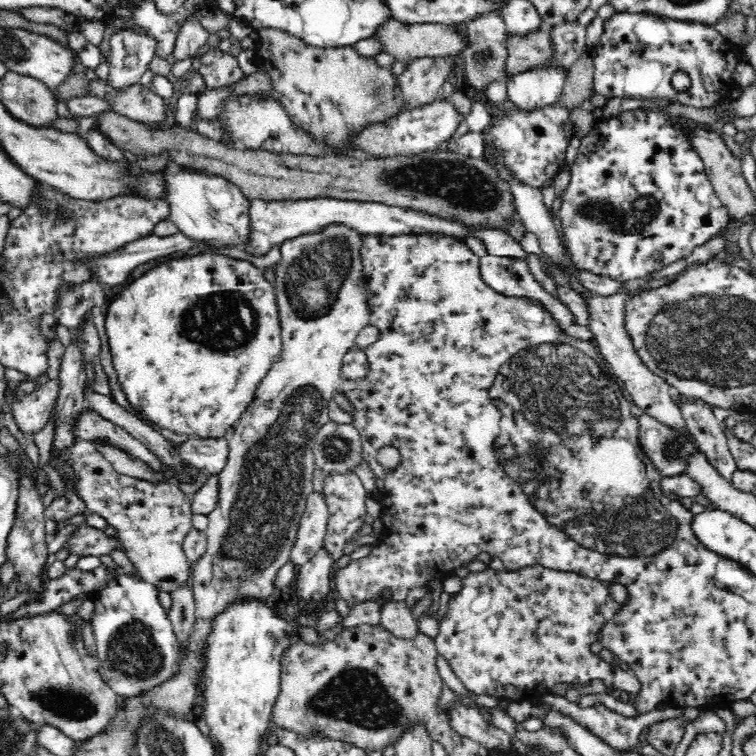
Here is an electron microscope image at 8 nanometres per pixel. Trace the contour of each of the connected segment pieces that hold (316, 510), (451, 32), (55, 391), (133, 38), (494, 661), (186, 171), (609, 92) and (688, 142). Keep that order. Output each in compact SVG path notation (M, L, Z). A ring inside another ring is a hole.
M312 493L300 521L294 546L290 550L290 562L302 566L321 551L327 533L329 509L323 493Z
M394 20L384 31L378 32L384 37L385 50L393 53L398 60L408 63L416 56L434 56L434 54L458 54L463 48L463 36L455 31L455 28L440 24L412 24L404 26Z
M60 376L56 380L48 380L46 384L42 384L34 392L28 394L20 404L13 404L12 409L14 410L15 422L24 434L38 433L45 426L60 400L62 384L64 383L60 381Z
M131 28L121 29L112 34L110 44L110 70L108 81L116 88L126 88L134 82L140 81L140 77L149 68L150 60L157 54L157 39L151 35L138 35Z
M534 564L519 568L516 571L506 571L505 573L496 572L494 569L487 569L479 573L469 574L463 579L465 587L455 595L448 596L440 616L439 634L434 639L437 652L440 656L446 658L450 668L463 681L467 690L477 694L487 694L494 696L501 701L512 700L514 702L534 701L540 699L544 694L551 693L556 684L571 684L572 686L586 686L592 680L600 680L606 688L610 690L625 690L626 692L636 693L639 690L639 682L636 675L631 669L622 670L608 656L607 661L604 653L592 652L592 644L600 642L601 632L603 628L610 622L612 616L619 606L610 596L608 586L596 579L582 576L575 572L564 572L562 570L548 568L546 565Z
M172 164L162 172L162 188L166 202L170 205L170 218L179 230L186 236L196 240L205 240L213 244L236 244L244 240L248 232L248 214L251 199L245 195L243 190L236 184L218 175L210 175L198 169L190 169L190 166L178 166Z
M617 12L604 24L604 34L598 44L591 46L594 50L594 92L607 99L615 96L622 98L672 98L676 102L694 108L716 106L728 88L736 82L734 74L742 62L742 54L734 54L734 44L724 38L716 28L700 23L665 19L652 13ZM676 72L684 72L690 78L690 86L678 90L672 84Z
M636 108L620 112L617 116L610 116L605 120L594 121L592 130L581 138L580 146L574 163L570 164L572 173L571 181L565 190L559 209L558 226L564 239L572 265L580 271L594 273L595 275L608 275L616 280L626 282L634 278L642 278L656 272L672 262L687 257L696 246L704 244L708 238L712 238L720 228L728 224L730 220L723 202L718 198L713 182L706 173L706 162L693 144L695 133L689 131L684 134L680 128L676 128L676 122L668 112L658 108Z

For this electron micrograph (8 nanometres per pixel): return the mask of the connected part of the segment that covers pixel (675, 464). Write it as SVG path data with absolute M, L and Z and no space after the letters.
M650 413L639 417L639 426L640 445L662 478L686 476L690 459L702 453L688 427L678 429Z

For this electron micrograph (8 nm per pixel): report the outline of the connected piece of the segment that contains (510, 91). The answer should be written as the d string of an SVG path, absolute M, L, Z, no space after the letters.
M534 69L514 75L507 87L508 101L520 114L544 111L557 104L564 78L562 71L550 69Z

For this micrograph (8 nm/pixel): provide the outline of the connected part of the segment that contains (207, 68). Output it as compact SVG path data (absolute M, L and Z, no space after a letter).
M218 48L211 49L202 56L200 68L205 73L209 88L232 84L242 74L236 57Z

